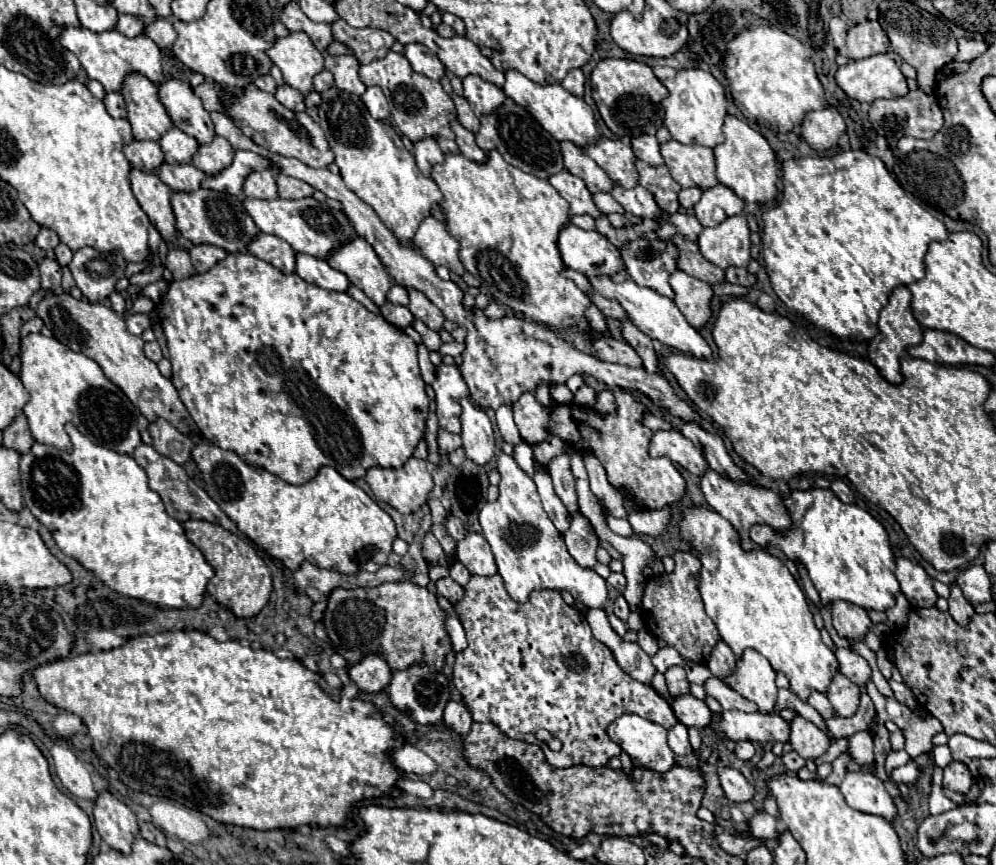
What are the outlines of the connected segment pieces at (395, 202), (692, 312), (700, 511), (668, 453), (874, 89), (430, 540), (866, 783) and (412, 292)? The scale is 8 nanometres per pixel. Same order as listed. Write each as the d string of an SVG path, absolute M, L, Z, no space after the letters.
M331 87L327 91L321 93L321 105L319 105L319 119L321 119L321 127L325 131L325 137L329 141L331 151L335 153L335 165L341 171L341 177L345 181L345 185L367 205L371 205L375 209L375 213L379 215L379 219L403 241L413 245L413 235L421 223L421 219L425 219L425 215L431 213L431 205L441 201L441 191L439 187L433 183L433 179L425 177L419 167L415 165L413 155L403 147L401 137L395 133L395 129L391 125L387 125L385 121L377 121L369 115L367 107L363 105L361 97L357 95L345 95L341 93L337 87Z
M673 271L669 275L669 285L675 293L673 301L677 309L685 315L687 323L693 327L701 327L707 323L711 315L711 285L699 279L693 279L691 275L683 271Z
M701 505L683 507L677 529L689 549L699 553L701 569L697 583L705 611L733 653L741 655L743 649L751 647L765 655L775 671L789 677L791 691L803 701L807 701L811 689L825 693L839 663L833 651L823 645L805 593L785 563L767 549L745 551L737 529L719 513Z
M655 431L649 445L649 455L669 457L673 463L679 463L693 475L703 475L707 467L701 451L677 431Z
M887 55L849 61L835 73L837 85L857 101L873 103L875 99L897 99L907 95L907 79L897 63Z
M427 533L425 535L425 541L423 541L423 557L429 565L439 565L439 567L447 567L449 565L449 559L445 555L445 551L441 549L439 541L433 537L433 533Z
M861 771L847 773L839 789L849 807L863 813L885 817L887 821L895 819L895 803L885 791L883 781L877 779L875 775L861 773Z
M409 287L407 293L409 293L409 305L407 305L409 311L411 311L417 319L421 319L429 329L439 331L439 329L443 327L443 321L445 321L443 313L441 313L421 291Z

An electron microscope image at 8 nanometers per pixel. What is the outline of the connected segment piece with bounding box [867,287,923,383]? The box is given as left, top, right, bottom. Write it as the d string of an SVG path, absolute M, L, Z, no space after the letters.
M897 287L891 297L887 307L881 309L879 313L879 333L869 341L867 345L867 355L869 359L875 363L875 367L879 369L879 373L889 381L889 383L901 383L901 373L899 373L899 357L905 355L905 347L911 347L913 343L921 341L923 329L921 325L915 321L915 317L911 315L911 293L907 287Z

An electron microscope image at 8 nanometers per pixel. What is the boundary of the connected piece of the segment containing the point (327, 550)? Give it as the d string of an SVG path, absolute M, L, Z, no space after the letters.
M201 441L199 445L195 445L191 455L197 463L207 495L237 523L243 535L247 535L273 559L281 561L287 569L295 571L303 561L309 561L315 567L351 575L363 569L377 571L387 563L391 543L397 537L393 519L361 487L357 487L353 481L347 481L337 469L321 467L311 481L303 485L291 485L281 477L265 471L263 467L247 463L235 451L225 451L209 441Z

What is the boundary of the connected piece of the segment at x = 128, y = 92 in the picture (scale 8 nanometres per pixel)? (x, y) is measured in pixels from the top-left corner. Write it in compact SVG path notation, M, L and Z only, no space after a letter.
M137 71L127 73L121 95L127 105L127 119L133 127L135 139L157 141L165 131L173 127L173 121L157 99L155 85L145 75Z

